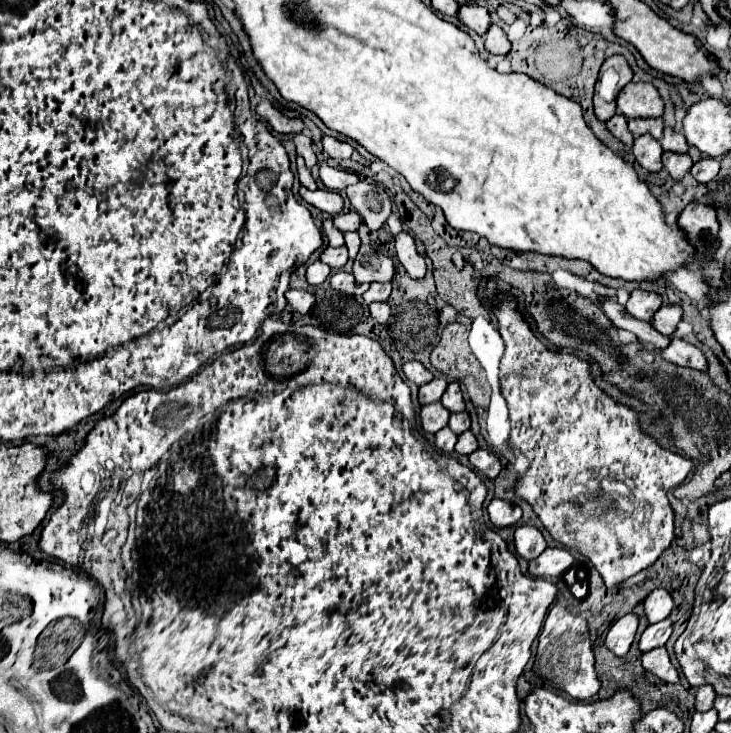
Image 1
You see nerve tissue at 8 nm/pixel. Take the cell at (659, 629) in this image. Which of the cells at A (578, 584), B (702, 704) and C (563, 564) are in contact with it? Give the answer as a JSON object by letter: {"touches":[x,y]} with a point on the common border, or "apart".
{"A":"apart","B":"apart","C":"apart"}

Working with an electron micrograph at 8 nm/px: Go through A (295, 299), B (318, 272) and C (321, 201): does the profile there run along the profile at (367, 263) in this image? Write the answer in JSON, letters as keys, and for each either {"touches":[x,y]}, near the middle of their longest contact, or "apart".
{"A":"apart","B":"apart","C":"apart"}

